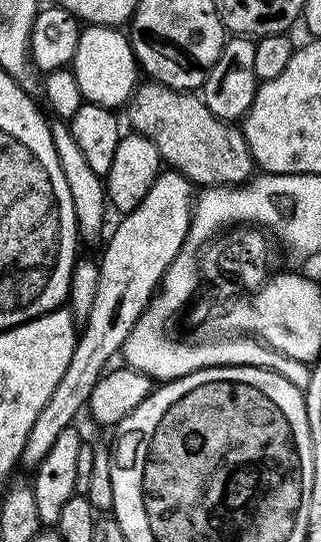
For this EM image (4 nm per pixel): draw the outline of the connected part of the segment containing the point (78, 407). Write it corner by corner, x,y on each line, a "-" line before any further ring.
163,171
153,187
149,187
149,195
145,195
137,208
126,214
120,220
123,222
112,231
111,238
103,249
103,257
98,258
99,282
97,295
93,299
93,311
89,311
89,319
81,327
75,342
73,359
69,359
69,367
65,367
61,383
57,383
53,395
49,395
49,403
41,407
41,415
37,415
33,428
25,439
21,458
24,466
27,464
37,467
41,459
49,455
57,435
72,428
76,424
75,416
84,412
89,395
93,395
93,387
97,387
99,378
114,362
111,360
122,350
133,327
160,288
163,276
167,274
173,259
177,259
177,255
183,250
191,226
192,208
191,182
180,173

